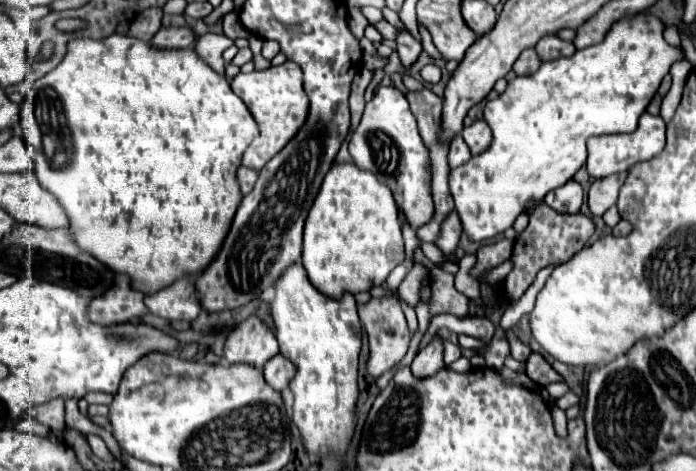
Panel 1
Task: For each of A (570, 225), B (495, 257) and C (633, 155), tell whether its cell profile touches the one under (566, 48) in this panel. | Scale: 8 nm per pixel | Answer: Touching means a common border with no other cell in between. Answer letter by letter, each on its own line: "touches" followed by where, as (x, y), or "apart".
A: apart
B: apart
C: apart

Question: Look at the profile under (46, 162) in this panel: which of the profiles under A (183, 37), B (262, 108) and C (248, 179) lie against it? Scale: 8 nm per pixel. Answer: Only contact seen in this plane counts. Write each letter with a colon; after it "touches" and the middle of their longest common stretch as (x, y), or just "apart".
A: touches (166, 48)
B: touches (251, 115)
C: touches (238, 181)

